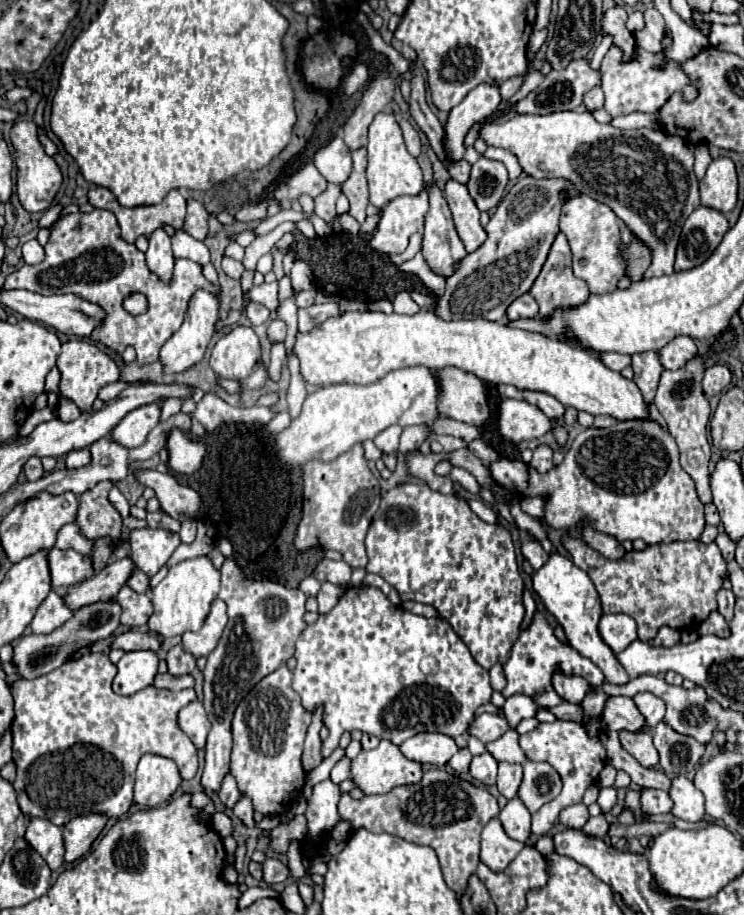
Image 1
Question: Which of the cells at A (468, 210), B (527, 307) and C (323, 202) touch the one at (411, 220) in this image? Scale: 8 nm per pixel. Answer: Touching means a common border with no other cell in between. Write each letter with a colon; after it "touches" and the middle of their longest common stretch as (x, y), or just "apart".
A: apart
B: apart
C: apart

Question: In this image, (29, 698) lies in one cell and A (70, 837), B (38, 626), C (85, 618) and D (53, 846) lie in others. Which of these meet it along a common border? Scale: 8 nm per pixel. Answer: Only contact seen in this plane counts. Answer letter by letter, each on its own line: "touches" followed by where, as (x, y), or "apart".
A: touches (84, 815)
B: apart
C: touches (47, 672)
D: touches (45, 819)

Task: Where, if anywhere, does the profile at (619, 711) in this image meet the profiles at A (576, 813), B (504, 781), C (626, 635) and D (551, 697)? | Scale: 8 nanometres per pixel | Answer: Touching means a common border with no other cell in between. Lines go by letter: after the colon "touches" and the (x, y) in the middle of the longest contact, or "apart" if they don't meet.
A: apart
B: apart
C: apart
D: apart

